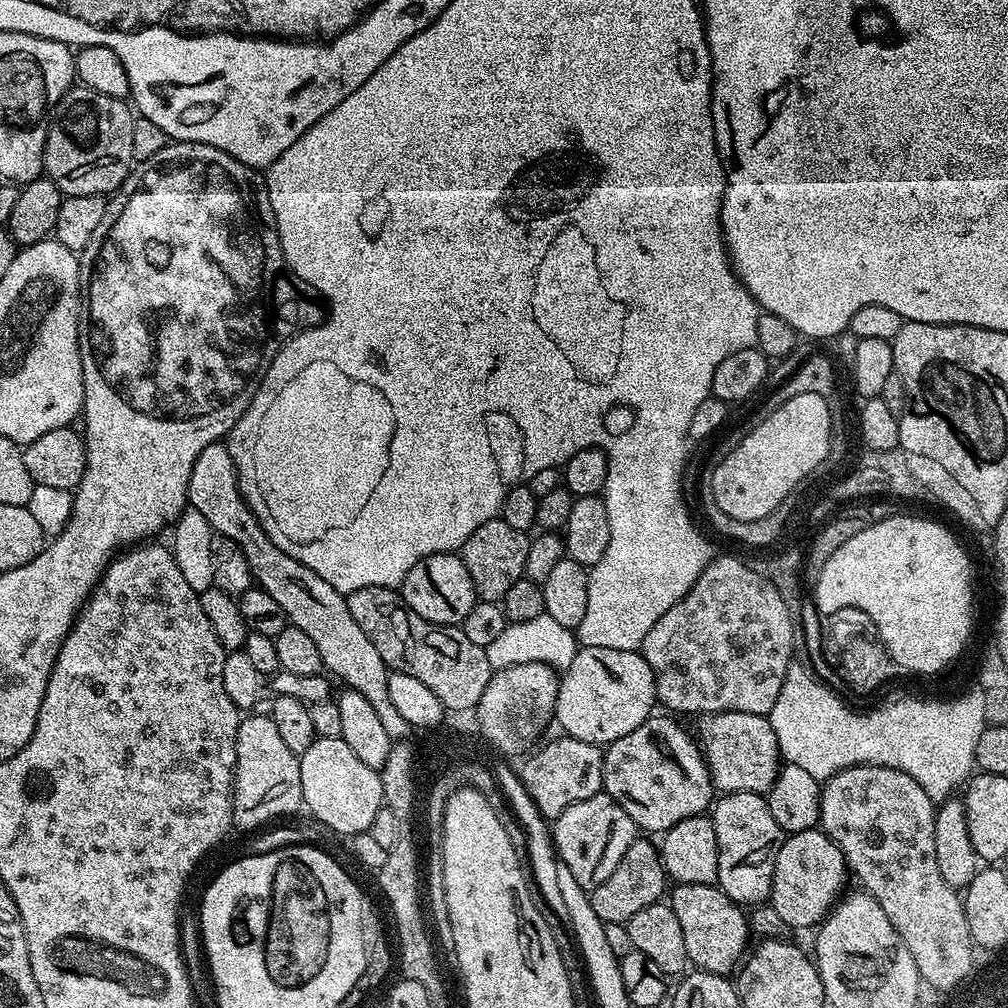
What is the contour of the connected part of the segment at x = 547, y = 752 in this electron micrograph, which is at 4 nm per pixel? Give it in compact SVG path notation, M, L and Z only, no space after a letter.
M563 734L557 737L549 744L541 743L527 757L529 760L518 768L522 786L526 786L526 794L534 798L534 806L538 806L544 819L549 822L555 822L566 806L574 806L574 802L597 796L604 787L604 754L601 745L582 742L582 738Z

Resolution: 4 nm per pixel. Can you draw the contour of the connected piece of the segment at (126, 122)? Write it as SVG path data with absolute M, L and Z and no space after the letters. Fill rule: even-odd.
M83 86L69 88L67 94L56 104L48 126L43 175L52 180L54 186L58 186L58 190L64 196L107 197L117 188L121 188L129 179L128 171L134 167L132 158L134 112L131 111L133 112L133 109L118 98L106 98L106 94L98 94Z

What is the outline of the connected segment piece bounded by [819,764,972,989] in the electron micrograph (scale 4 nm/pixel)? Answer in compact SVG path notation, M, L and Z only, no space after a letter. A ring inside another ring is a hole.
M877 764L850 766L846 770L834 774L830 779L823 781L820 790L819 827L842 850L855 883L857 880L860 883L857 885L863 891L871 894L878 902L878 906L882 906L882 910L886 910L886 918L890 918L894 930L898 930L898 934L906 942L906 948L910 950L910 954L914 954L914 962L918 966L920 979L923 983L941 989L944 986L955 987L970 974L968 941L971 940L972 935L970 934L970 926L966 926L966 914L964 913L961 893L957 889L951 888L946 882L946 878L942 878L942 873L938 870L938 858L934 858L934 818L936 817L936 810L937 805L930 798L930 794L926 794L926 790L922 786L918 786L918 782L914 782L914 778L910 778L910 774Z

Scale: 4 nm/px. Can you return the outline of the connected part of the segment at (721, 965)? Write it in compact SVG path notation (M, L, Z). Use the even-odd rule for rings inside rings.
M676 884L673 889L670 905L682 926L689 965L719 976L735 973L750 948L745 909L735 904L716 884Z

